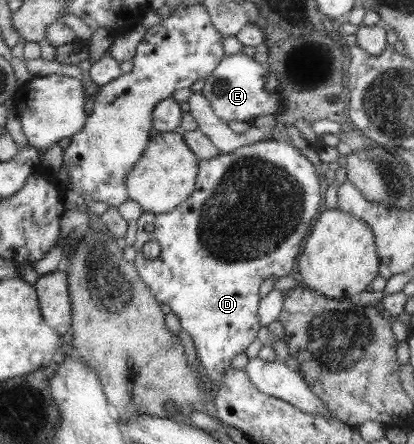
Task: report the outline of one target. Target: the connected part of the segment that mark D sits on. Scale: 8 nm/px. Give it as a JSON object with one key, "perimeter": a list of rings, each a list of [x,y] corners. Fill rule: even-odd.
{"perimeter":[[[274,138],[273,140],[259,141],[251,143],[235,149],[232,153],[220,154],[216,159],[210,158],[200,161],[198,177],[196,178],[195,191],[185,199],[185,202],[175,207],[175,209],[162,213],[154,214],[151,212],[143,212],[138,221],[137,240],[134,242],[136,257],[134,266],[137,269],[139,277],[145,281],[150,287],[153,295],[161,304],[169,305],[171,312],[179,318],[182,329],[191,335],[195,348],[197,363],[204,375],[205,381],[212,392],[218,389],[223,383],[223,375],[227,369],[231,369],[231,361],[238,353],[245,353],[249,344],[258,339],[258,333],[262,325],[259,323],[259,286],[265,279],[269,277],[285,277],[293,273],[293,267],[297,263],[297,254],[301,251],[301,243],[303,239],[311,233],[313,224],[316,222],[319,213],[319,205],[321,205],[321,185],[314,167],[300,151],[288,141],[288,139]],[[155,240],[160,245],[160,255],[153,259],[145,259],[142,255],[142,247],[145,242]]]}

